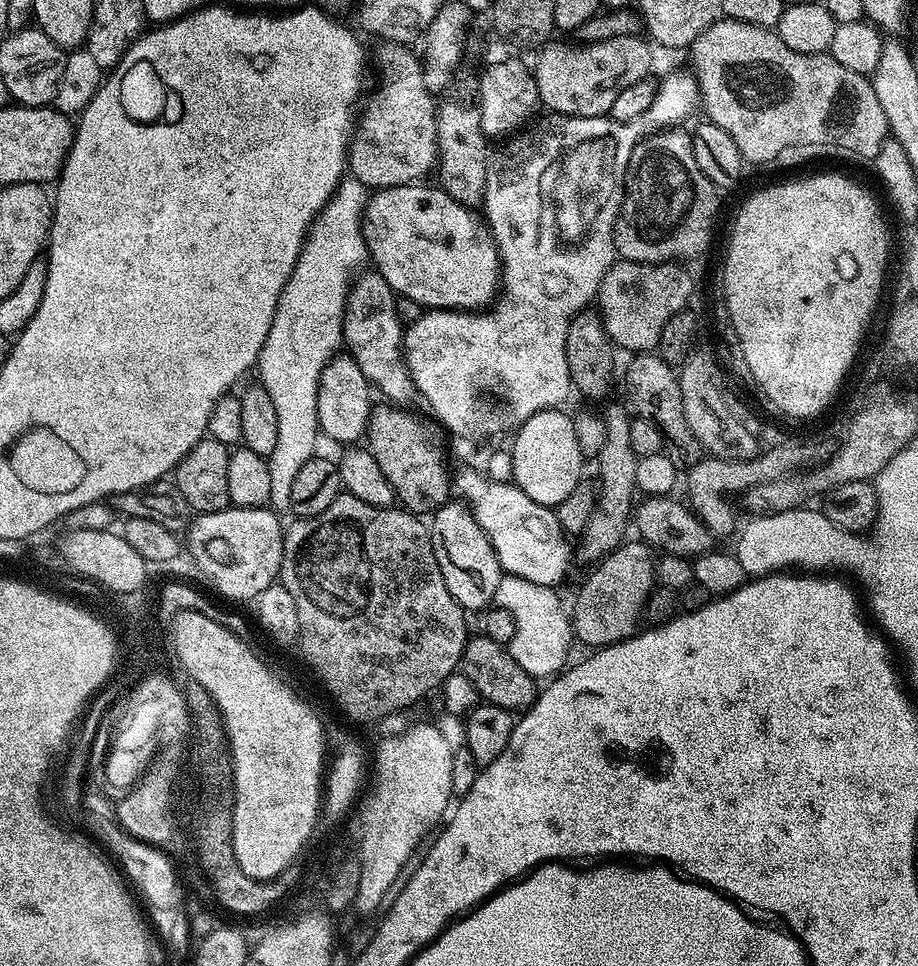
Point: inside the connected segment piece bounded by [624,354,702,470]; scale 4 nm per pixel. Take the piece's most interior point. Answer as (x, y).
(653, 385)

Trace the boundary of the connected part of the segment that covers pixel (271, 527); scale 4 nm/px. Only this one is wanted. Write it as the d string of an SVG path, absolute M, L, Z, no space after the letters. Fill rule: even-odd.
M229 506L217 512L206 512L197 515L187 529L186 544L190 547L190 554L199 559L203 575L225 596L228 600L245 600L251 602L255 597L268 587L277 583L280 575L280 563L284 553L285 525L280 525L277 513L271 507L262 508L237 508Z

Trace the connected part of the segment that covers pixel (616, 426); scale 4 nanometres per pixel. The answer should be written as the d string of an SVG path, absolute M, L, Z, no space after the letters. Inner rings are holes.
M623 403L612 404L608 409L603 409L602 419L604 421L604 441L600 453L594 457L596 464L596 476L600 484L596 488L596 501L590 514L590 522L580 531L578 543L575 545L574 556L587 566L595 565L597 562L609 556L615 548L625 543L624 531L630 528L630 517L634 512L634 499L637 495L635 484L635 466L638 457L630 444L630 426L633 417L629 409Z

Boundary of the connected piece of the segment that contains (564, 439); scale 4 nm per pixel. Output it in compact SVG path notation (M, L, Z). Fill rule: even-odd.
M547 408L524 421L521 428L515 429L516 441L510 444L513 458L512 480L516 487L534 502L555 506L563 502L566 494L574 486L582 483L580 467L586 464L585 457L580 455L578 438L574 438L574 422L569 413L556 408Z

